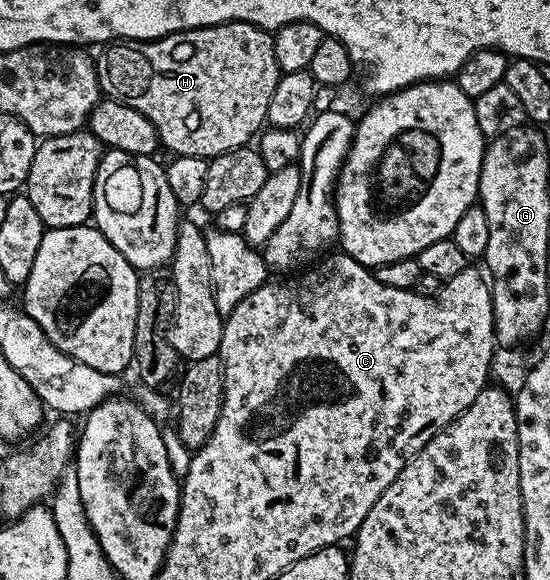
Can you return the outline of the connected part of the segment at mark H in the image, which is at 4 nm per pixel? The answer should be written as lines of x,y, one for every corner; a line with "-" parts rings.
219,23
213,27
192,27
189,31
175,31
164,35
161,39
125,39
113,41
103,48
99,56
95,56
96,76
100,82
101,92
109,99
117,99
119,103
130,105
130,109
138,109
142,117
146,117
156,127
161,144
172,150
173,156
193,155
209,160
214,155
221,155
253,142
254,136
265,126
268,118
270,97
274,97
274,85
278,85
282,74
278,61
274,57
274,38
265,28
255,27
252,23

